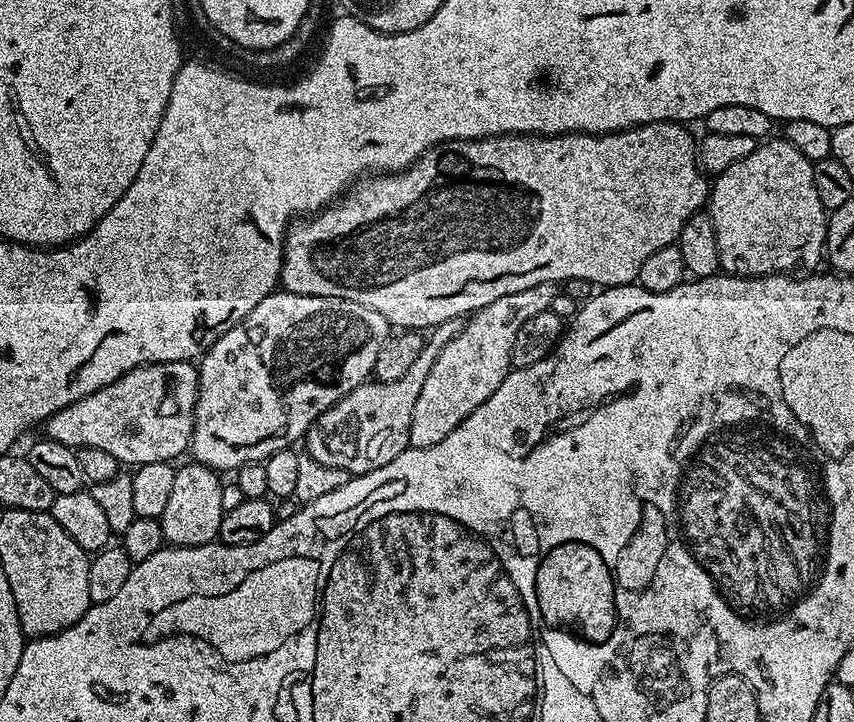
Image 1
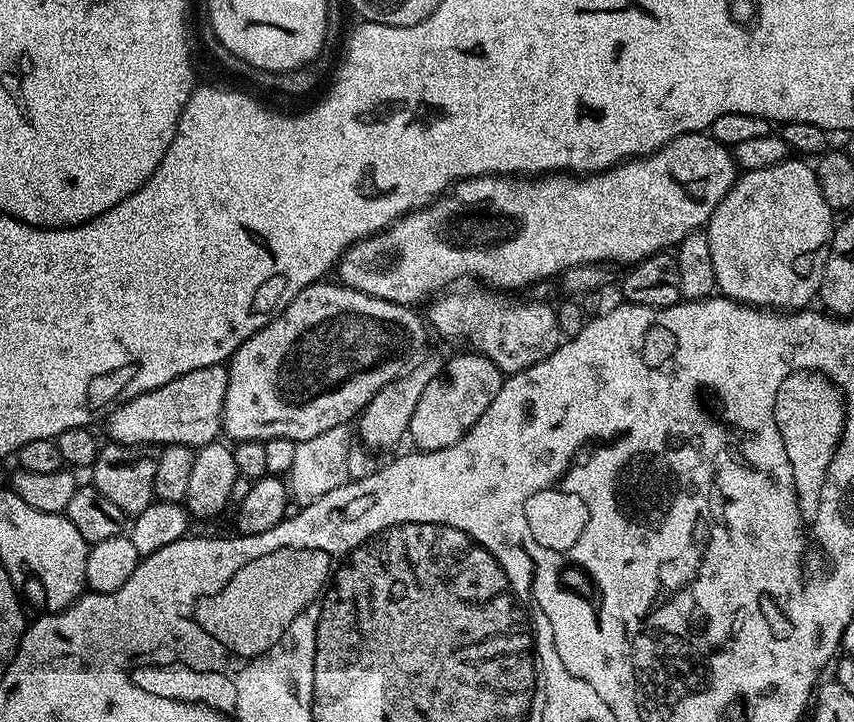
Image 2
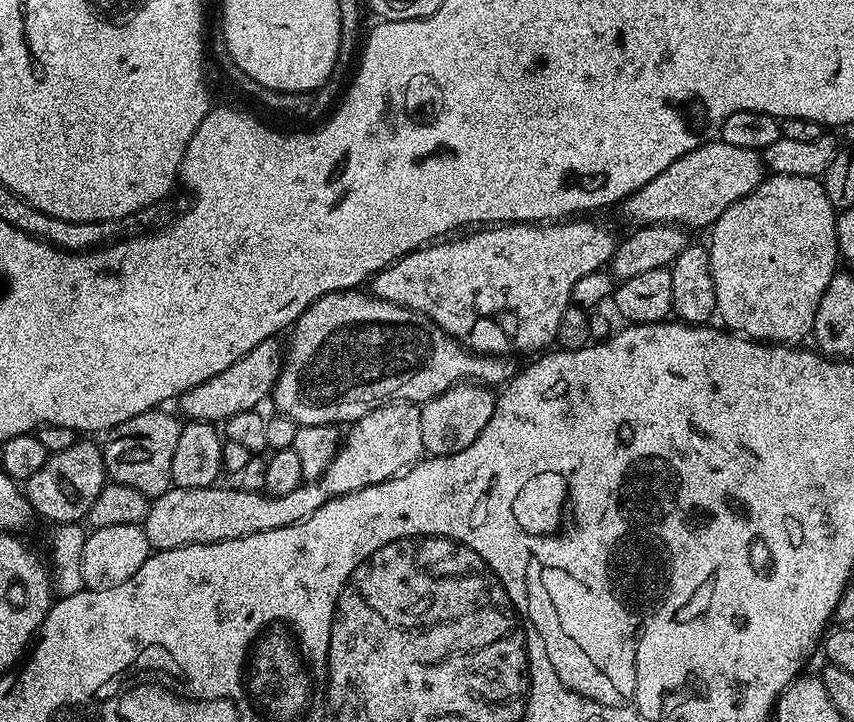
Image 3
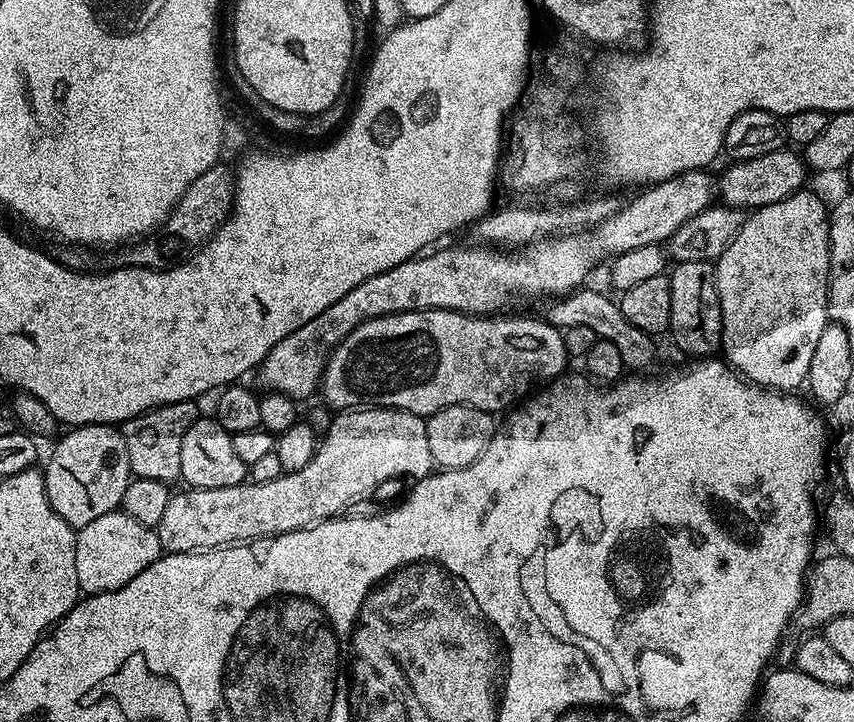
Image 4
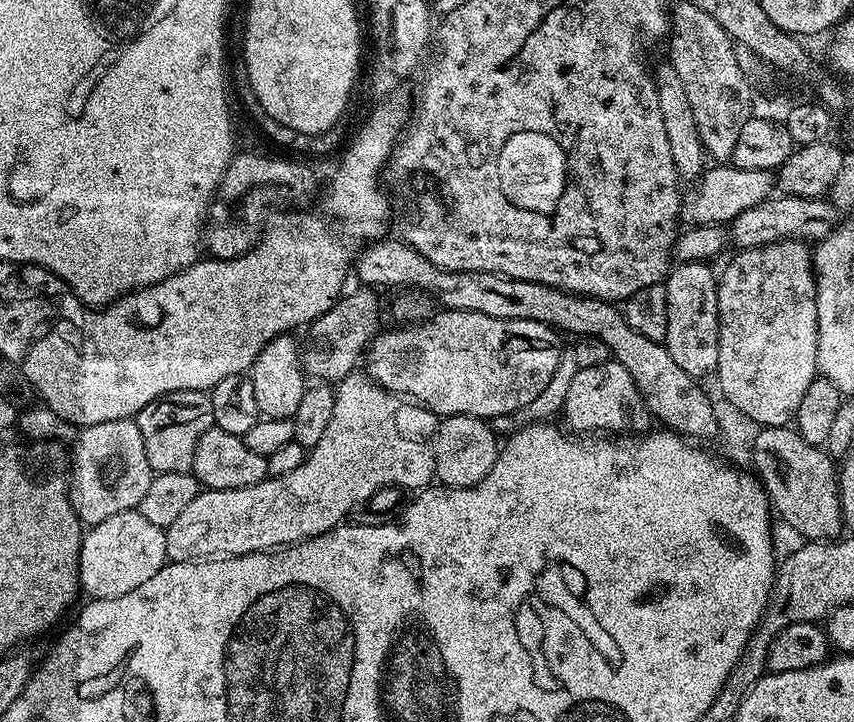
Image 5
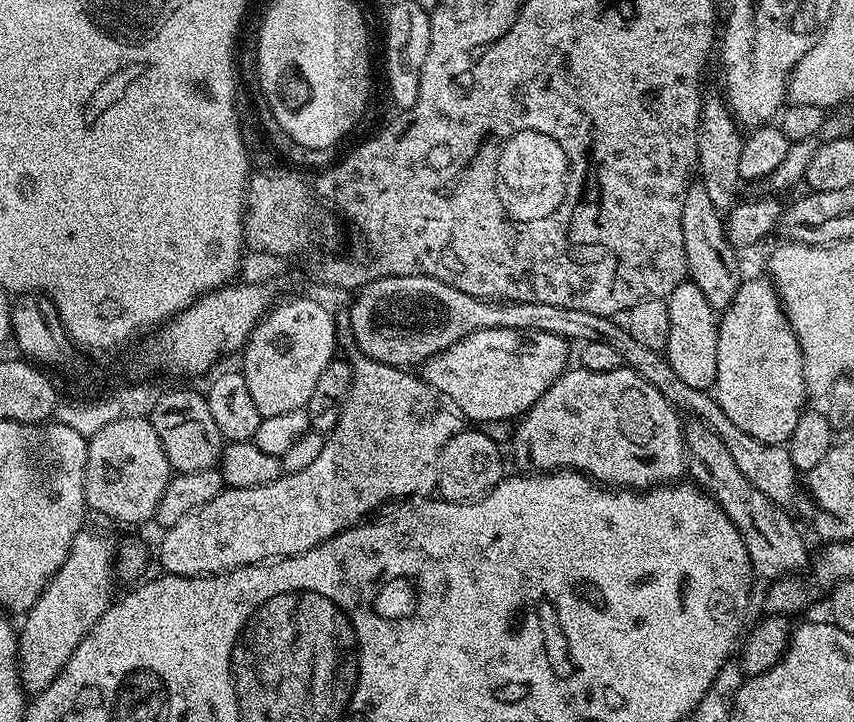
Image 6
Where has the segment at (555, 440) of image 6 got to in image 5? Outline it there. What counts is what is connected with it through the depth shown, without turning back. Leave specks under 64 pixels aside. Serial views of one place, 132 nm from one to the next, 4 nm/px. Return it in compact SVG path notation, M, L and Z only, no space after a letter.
M609 358L602 366L581 368L573 373L572 381L564 392L565 425L573 424L576 427L573 429L588 434L640 434L649 427L649 410L626 366Z

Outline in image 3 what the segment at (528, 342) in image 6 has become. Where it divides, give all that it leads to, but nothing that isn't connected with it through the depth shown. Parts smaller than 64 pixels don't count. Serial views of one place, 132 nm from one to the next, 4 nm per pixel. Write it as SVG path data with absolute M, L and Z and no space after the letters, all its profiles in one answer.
M349 290L346 292L331 292L330 294L326 294L322 298L318 298L316 301L314 301L311 306L305 310L298 319L296 319L295 324L292 325L290 331L287 333L288 336L288 344L286 340L286 347L283 349L282 352L282 363L280 366L280 373L278 374L278 378L276 379L276 384L272 388L272 394L270 397L271 403L276 403L275 411L279 413L279 415L282 416L288 416L290 419L292 419L295 424L305 424L306 426L322 426L323 424L335 424L337 426L348 426L351 425L353 422L357 420L361 420L362 417L366 415L368 412L372 412L376 408L380 408L384 404L391 404L393 402L407 402L409 404L414 405L422 405L425 404L426 401L432 400L434 397L436 397L438 394L442 394L446 390L450 390L452 387L454 387L456 384L467 381L469 378L471 378L475 383L483 384L485 386L503 386L508 383L510 379L510 371L508 372L508 363L509 361L507 359L498 357L498 356L482 356L479 354L473 354L468 351L467 348L463 348L458 341L454 339L450 334L446 334L443 330L440 329L439 326L437 326L434 322L430 322L423 316L421 312L412 312L409 310L409 308L400 308L396 304L391 304L389 300L378 300L375 296L371 294L365 294L363 296L363 291L360 290Z

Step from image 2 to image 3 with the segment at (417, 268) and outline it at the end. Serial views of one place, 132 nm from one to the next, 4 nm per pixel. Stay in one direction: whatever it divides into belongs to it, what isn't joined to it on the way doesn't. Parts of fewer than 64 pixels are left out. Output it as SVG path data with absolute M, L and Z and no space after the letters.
M713 138L703 144L699 144L690 154L682 154L658 178L650 178L642 190L638 190L634 195L623 201L622 209L633 220L633 225L643 226L646 224L675 224L685 230L692 228L711 229L715 220L722 215L738 198L746 198L750 190L754 190L760 181L764 179L766 169L760 152L746 150L742 146L730 146L725 140Z

